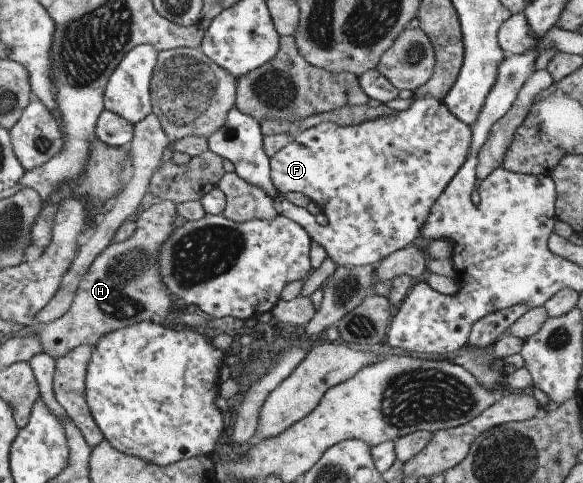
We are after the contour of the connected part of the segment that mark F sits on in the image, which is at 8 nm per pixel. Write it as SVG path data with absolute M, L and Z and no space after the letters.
M413 97L413 103L404 111L397 111L391 116L372 121L363 121L361 124L350 127L340 127L330 121L320 122L314 127L298 132L289 144L283 145L269 161L269 178L271 184L278 190L279 194L287 194L288 192L304 194L311 202L314 202L320 212L327 219L327 228L329 228L329 236L327 238L310 238L313 243L317 243L326 252L326 256L331 258L337 266L348 265L372 265L375 266L383 257L395 252L396 250L405 248L416 242L419 238L418 232L422 227L431 205L435 199L443 192L447 183L455 176L455 173L465 162L466 156L469 154L470 145L470 128L457 120L448 110L447 107L433 97Z

